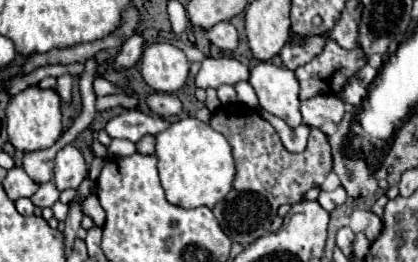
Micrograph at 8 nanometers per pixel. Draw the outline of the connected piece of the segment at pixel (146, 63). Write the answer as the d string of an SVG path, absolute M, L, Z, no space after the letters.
M152 43L142 53L142 77L156 91L178 91L188 79L188 69L186 55L170 43Z

